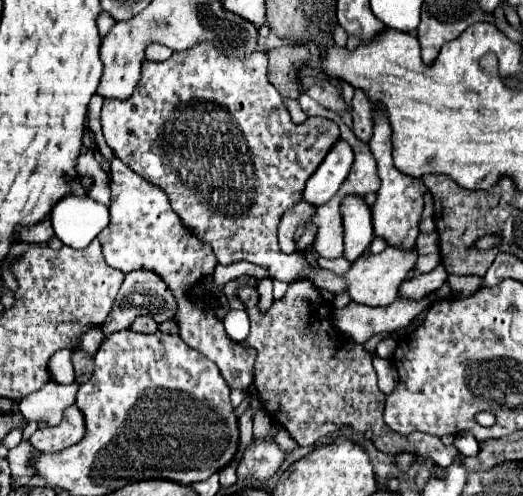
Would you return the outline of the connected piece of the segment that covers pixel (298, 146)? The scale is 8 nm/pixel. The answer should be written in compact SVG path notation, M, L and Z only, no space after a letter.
M202 42L190 50L174 52L164 62L144 62L142 78L126 102L118 102L116 98L104 100L102 132L112 152L138 174L142 168L140 156L144 152L154 152L162 158L166 172L162 178L152 180L152 184L168 194L168 200L184 226L196 234L200 242L212 246L220 264L248 260L266 268L274 280L292 282L296 278L308 278L314 286L330 290L332 294L346 288L354 302L366 306L390 306L398 296L398 286L416 266L418 252L396 246L388 246L380 254L358 258L344 276L336 276L318 266L310 270L302 258L282 254L278 246L278 222L290 206L302 200L306 180L340 138L340 130L336 122L322 116L310 116L302 124L292 122L282 104L282 96L268 80L266 52L254 52L246 60L234 60L220 54L210 42Z

